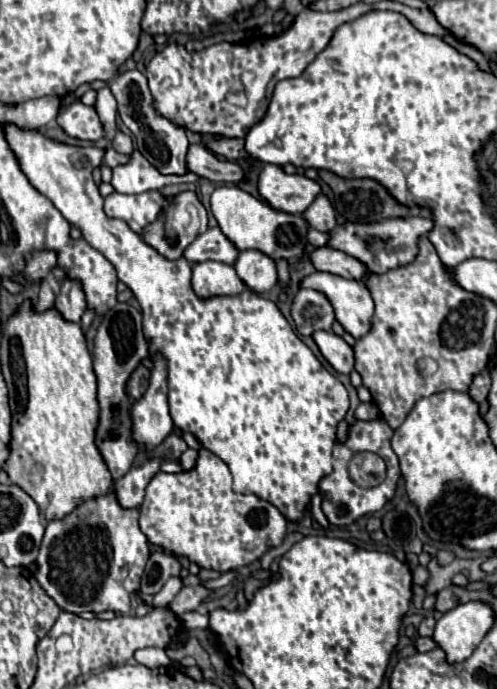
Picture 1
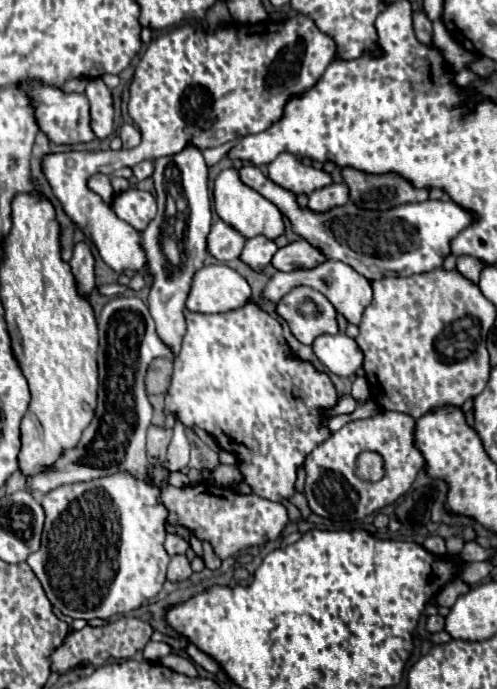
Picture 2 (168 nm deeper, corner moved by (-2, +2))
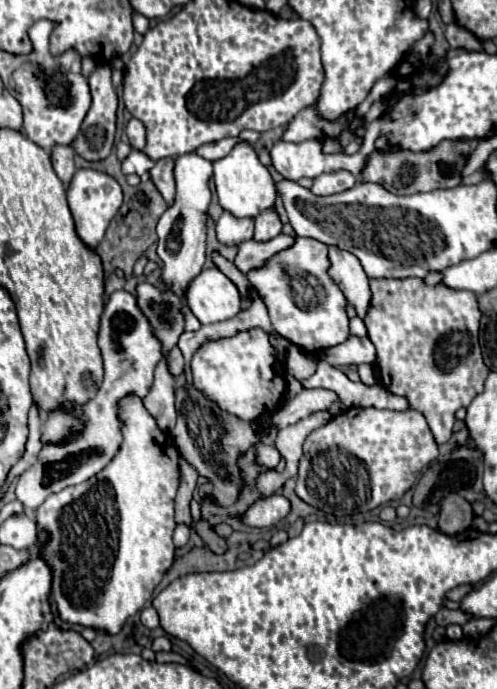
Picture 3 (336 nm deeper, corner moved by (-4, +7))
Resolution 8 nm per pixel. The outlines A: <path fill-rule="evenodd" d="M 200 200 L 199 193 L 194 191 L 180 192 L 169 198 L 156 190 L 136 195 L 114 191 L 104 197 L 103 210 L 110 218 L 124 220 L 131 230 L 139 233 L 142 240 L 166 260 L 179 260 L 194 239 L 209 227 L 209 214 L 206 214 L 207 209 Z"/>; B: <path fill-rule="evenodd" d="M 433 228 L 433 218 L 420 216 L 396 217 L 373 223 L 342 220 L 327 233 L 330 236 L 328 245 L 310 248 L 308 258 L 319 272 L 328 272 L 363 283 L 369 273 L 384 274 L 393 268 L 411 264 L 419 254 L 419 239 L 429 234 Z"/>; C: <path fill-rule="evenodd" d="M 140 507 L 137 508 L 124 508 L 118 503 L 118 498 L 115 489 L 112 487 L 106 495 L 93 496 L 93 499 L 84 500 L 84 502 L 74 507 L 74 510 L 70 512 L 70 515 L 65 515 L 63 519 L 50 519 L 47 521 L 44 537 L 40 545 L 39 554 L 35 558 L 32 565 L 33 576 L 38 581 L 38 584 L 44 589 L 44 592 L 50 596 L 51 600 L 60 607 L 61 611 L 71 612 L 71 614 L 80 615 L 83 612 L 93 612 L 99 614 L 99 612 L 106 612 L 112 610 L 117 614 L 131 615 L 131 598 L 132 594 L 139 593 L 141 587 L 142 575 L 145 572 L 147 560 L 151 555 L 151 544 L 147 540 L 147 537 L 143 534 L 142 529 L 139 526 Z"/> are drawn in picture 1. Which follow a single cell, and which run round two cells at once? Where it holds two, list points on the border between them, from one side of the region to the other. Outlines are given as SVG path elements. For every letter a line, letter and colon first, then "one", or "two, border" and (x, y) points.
A: two, border (168, 198), (168, 202), (159, 212), (157, 218), (139, 233)
B: two, border (327, 246), (340, 249), (352, 255), (365, 266), (365, 270), (368, 273)
C: one

